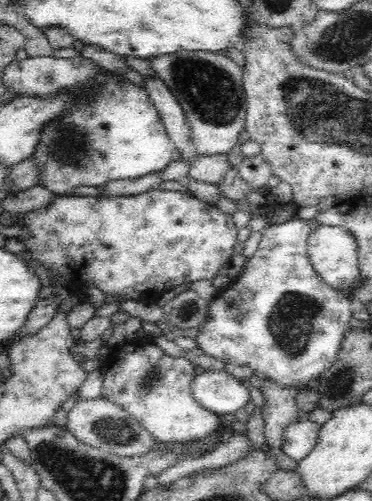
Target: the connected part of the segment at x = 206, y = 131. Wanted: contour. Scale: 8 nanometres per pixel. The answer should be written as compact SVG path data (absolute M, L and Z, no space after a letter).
M179 50L147 60L151 74L166 83L179 101L191 125L199 156L227 154L238 147L238 134L245 128L247 100L243 89L243 70L221 53Z

